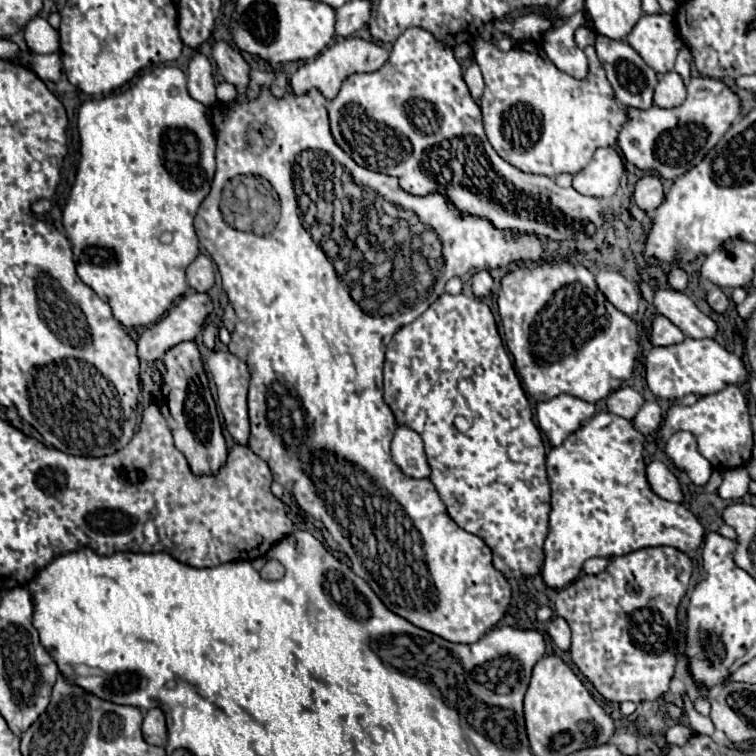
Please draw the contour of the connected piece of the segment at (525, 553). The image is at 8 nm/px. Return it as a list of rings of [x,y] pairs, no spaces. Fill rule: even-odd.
[[[443,294],[439,296],[415,322],[403,326],[395,336],[393,340],[389,342],[387,346],[387,354],[385,354],[385,386],[383,386],[383,392],[385,392],[385,402],[389,404],[389,408],[393,410],[395,414],[395,420],[397,424],[401,426],[409,426],[413,428],[415,432],[421,434],[423,442],[425,442],[425,454],[429,458],[429,466],[431,466],[431,482],[435,484],[441,500],[445,502],[447,506],[447,512],[449,516],[467,532],[479,536],[493,552],[493,566],[507,578],[533,578],[535,574],[539,574],[541,566],[543,566],[543,560],[545,560],[545,554],[543,554],[543,544],[545,544],[545,538],[549,536],[549,512],[551,512],[551,488],[549,488],[549,480],[547,480],[547,468],[545,468],[545,444],[543,444],[543,438],[541,438],[541,432],[533,419],[533,410],[531,408],[525,392],[523,392],[523,386],[515,374],[515,368],[513,368],[513,362],[509,360],[507,356],[507,350],[503,346],[503,340],[497,332],[497,326],[495,326],[495,320],[493,320],[493,314],[489,310],[489,306],[479,300],[479,298],[473,298],[473,296],[465,296],[465,294]],[[455,416],[465,416],[469,422],[471,422],[471,428],[461,434],[455,426],[453,426],[453,418]]]

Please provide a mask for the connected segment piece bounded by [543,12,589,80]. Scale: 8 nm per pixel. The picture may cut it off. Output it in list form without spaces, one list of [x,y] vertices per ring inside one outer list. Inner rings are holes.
[[[583,12],[573,14],[559,28],[555,28],[543,36],[543,50],[549,56],[549,60],[559,70],[567,72],[569,76],[575,76],[577,80],[583,80],[583,76],[587,76],[587,72],[589,72],[587,58],[585,58],[583,50],[573,40],[573,32],[581,24],[585,24]]]

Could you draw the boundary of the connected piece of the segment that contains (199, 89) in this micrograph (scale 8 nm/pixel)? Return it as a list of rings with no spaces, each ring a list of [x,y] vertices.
[[[197,56],[189,62],[189,78],[187,78],[187,86],[189,86],[189,94],[205,104],[205,106],[211,106],[217,102],[217,96],[215,96],[215,80],[213,78],[213,70],[211,62],[207,56]]]

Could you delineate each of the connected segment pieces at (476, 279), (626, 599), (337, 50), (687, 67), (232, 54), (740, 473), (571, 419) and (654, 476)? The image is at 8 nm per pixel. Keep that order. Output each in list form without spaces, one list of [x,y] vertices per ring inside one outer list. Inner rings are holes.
[[[481,270],[473,276],[473,292],[475,296],[487,296],[491,292],[491,286],[493,286],[493,278],[489,274],[489,270]]]
[[[671,546],[641,548],[625,556],[611,558],[609,566],[593,576],[583,574],[571,586],[557,592],[555,612],[565,618],[571,632],[571,660],[581,674],[597,688],[597,692],[611,704],[657,700],[669,692],[669,684],[677,666],[677,638],[679,620],[677,608],[687,592],[693,564],[687,554]]]
[[[345,38],[343,42],[337,42],[335,46],[327,48],[321,56],[315,58],[315,62],[305,62],[291,76],[289,84],[291,84],[291,90],[295,96],[307,94],[309,90],[319,90],[321,94],[325,94],[327,100],[333,100],[339,94],[339,88],[347,76],[361,74],[361,72],[377,72],[387,62],[387,58],[389,58],[389,54],[373,42],[365,42],[361,38]]]
[[[681,48],[677,62],[675,62],[675,72],[683,78],[685,84],[691,82],[691,60],[693,60],[693,56],[691,56],[689,48]]]
[[[225,42],[213,44],[213,58],[217,60],[219,72],[225,78],[225,82],[233,84],[237,88],[239,96],[249,96],[249,64],[243,60],[243,56],[231,48]]]
[[[733,468],[733,470],[725,470],[725,476],[723,476],[723,484],[719,486],[717,494],[721,498],[729,498],[729,500],[737,500],[737,498],[743,498],[747,492],[749,492],[749,474],[745,468]]]
[[[561,394],[547,402],[537,404],[539,428],[553,446],[563,444],[563,440],[593,414],[595,414],[593,404],[583,402],[571,394]]]
[[[659,460],[649,462],[647,466],[647,482],[651,486],[651,490],[661,496],[663,500],[671,500],[671,502],[681,502],[683,494],[679,488],[677,478],[673,476],[673,472]]]

